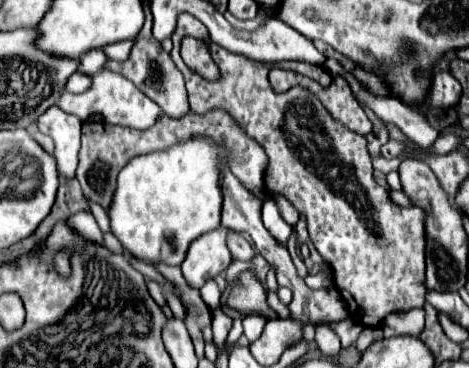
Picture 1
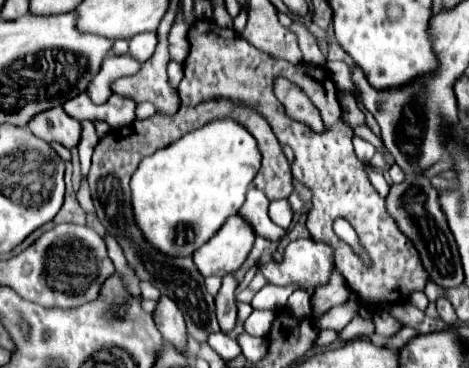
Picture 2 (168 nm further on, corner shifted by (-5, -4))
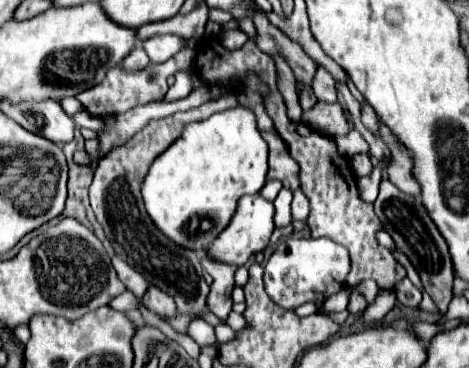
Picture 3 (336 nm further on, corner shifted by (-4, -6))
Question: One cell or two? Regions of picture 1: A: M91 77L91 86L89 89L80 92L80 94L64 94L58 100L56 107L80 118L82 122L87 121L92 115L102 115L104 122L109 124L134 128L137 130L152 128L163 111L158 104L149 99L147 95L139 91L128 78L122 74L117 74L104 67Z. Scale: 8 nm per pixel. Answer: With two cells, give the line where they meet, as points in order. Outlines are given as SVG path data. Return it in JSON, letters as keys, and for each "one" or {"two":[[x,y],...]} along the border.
{"A":"one"}

